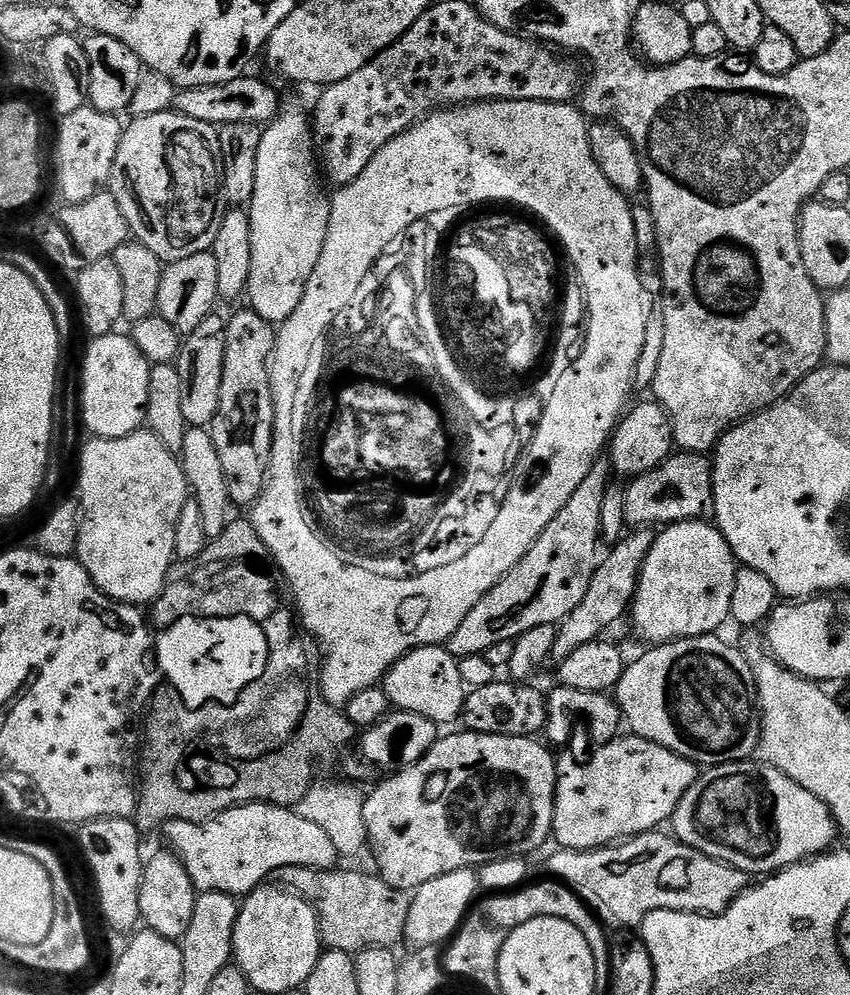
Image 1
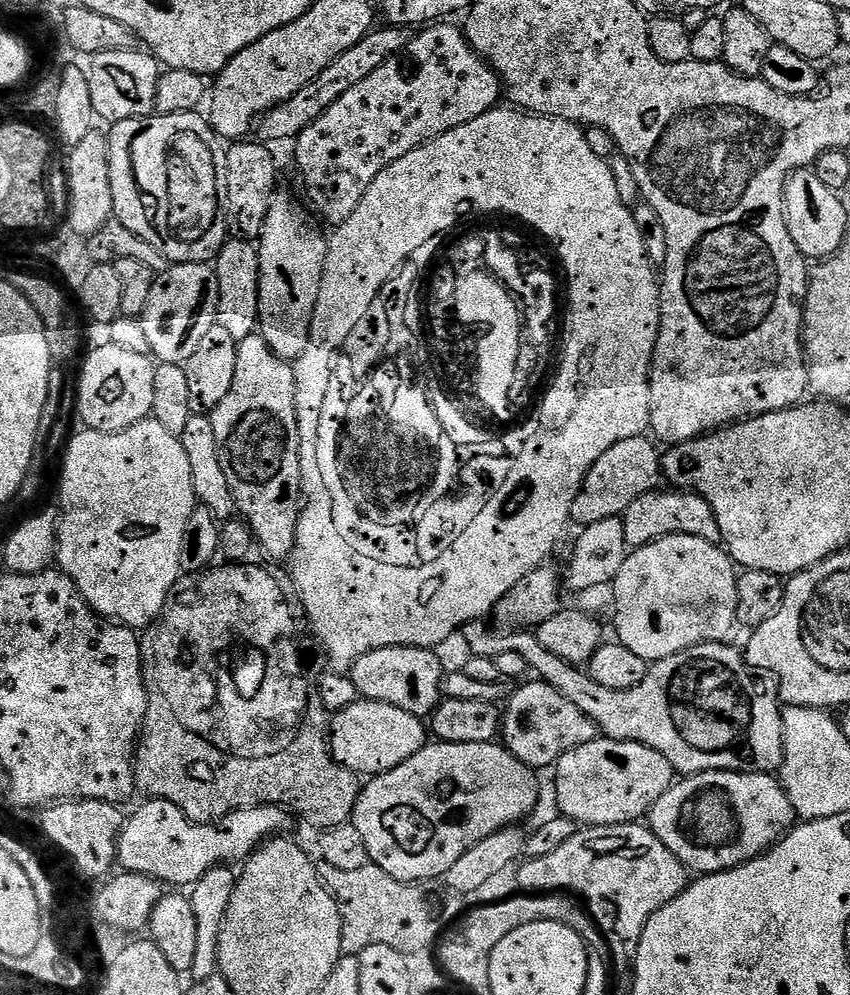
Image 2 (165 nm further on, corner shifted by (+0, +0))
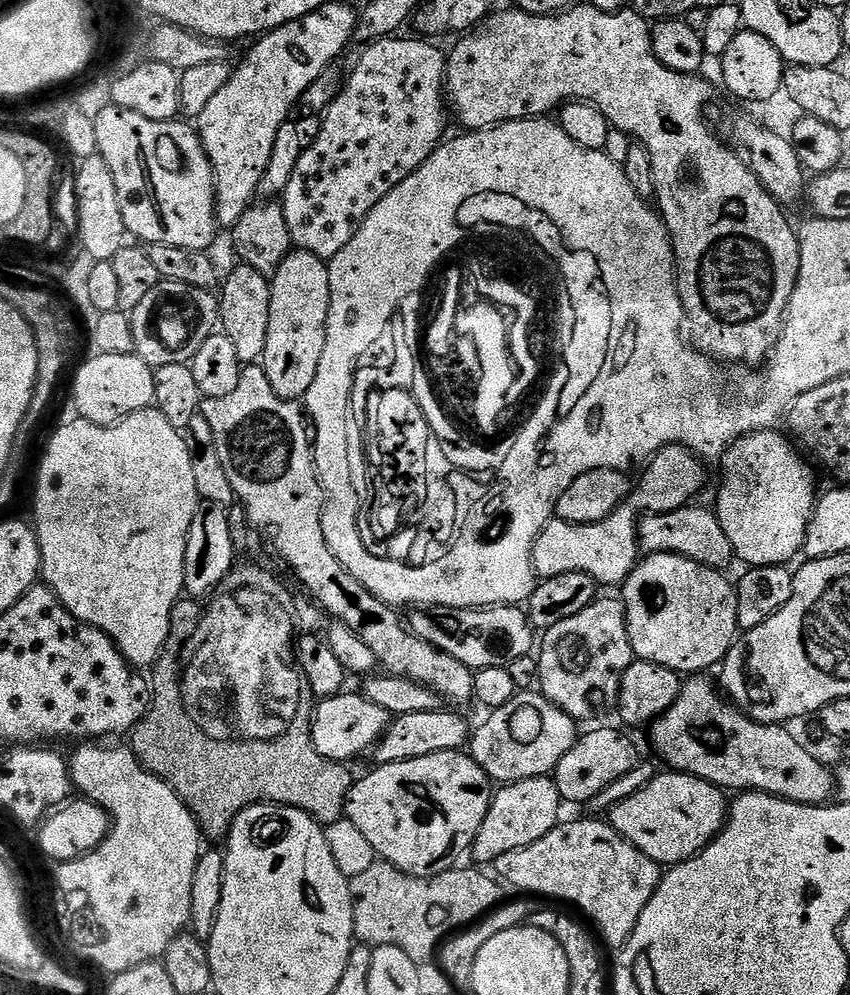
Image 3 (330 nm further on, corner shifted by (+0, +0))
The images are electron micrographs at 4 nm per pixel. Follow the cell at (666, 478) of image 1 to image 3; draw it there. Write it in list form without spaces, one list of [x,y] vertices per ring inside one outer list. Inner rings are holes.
[[[685,506],[673,512],[654,512],[641,516],[640,523],[636,525],[636,542],[640,546],[640,551],[644,556],[657,556],[663,552],[669,552],[682,558],[690,558],[707,568],[717,570],[727,569],[728,563],[733,563],[734,553],[730,538],[726,538],[726,530],[722,530],[720,517],[716,515],[711,507],[692,508]]]

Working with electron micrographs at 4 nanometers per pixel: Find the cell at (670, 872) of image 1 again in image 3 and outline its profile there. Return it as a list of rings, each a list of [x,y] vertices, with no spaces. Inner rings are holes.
[[[600,818],[583,819],[569,824],[561,822],[546,838],[502,854],[502,858],[496,860],[494,872],[505,885],[513,884],[536,896],[553,896],[556,900],[577,904],[596,923],[595,931],[602,940],[604,935],[603,943],[619,950],[630,934],[634,934],[634,926],[642,910],[646,910],[646,902],[650,902],[660,884],[662,868],[615,832],[611,823]]]

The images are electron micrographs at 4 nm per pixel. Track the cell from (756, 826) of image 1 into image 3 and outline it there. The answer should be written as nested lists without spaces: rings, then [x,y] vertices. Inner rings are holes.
[[[687,772],[658,774],[645,788],[626,802],[618,802],[610,813],[612,829],[626,838],[655,864],[671,866],[694,858],[724,829],[725,793],[715,784]]]

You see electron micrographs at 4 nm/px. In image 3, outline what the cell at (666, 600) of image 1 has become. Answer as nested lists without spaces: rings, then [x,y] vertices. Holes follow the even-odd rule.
[[[669,552],[644,556],[622,585],[633,653],[681,674],[704,674],[715,669],[738,640],[736,590],[724,575]]]

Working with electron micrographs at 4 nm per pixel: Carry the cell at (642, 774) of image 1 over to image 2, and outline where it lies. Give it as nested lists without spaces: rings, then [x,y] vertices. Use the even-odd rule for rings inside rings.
[[[597,738],[586,742],[582,746],[578,746],[574,750],[570,750],[566,754],[562,754],[562,758],[557,760],[554,765],[554,773],[556,772],[556,804],[559,815],[569,816],[578,826],[587,826],[597,828],[598,826],[610,826],[611,824],[635,824],[643,821],[648,813],[652,811],[654,802],[658,802],[658,798],[662,798],[662,794],[666,794],[666,790],[672,787],[674,783],[674,770],[670,766],[670,762],[666,762],[666,758],[662,754],[658,754],[658,750],[654,750],[650,746],[640,744],[638,742],[630,742],[629,740],[609,740],[607,738]]]

